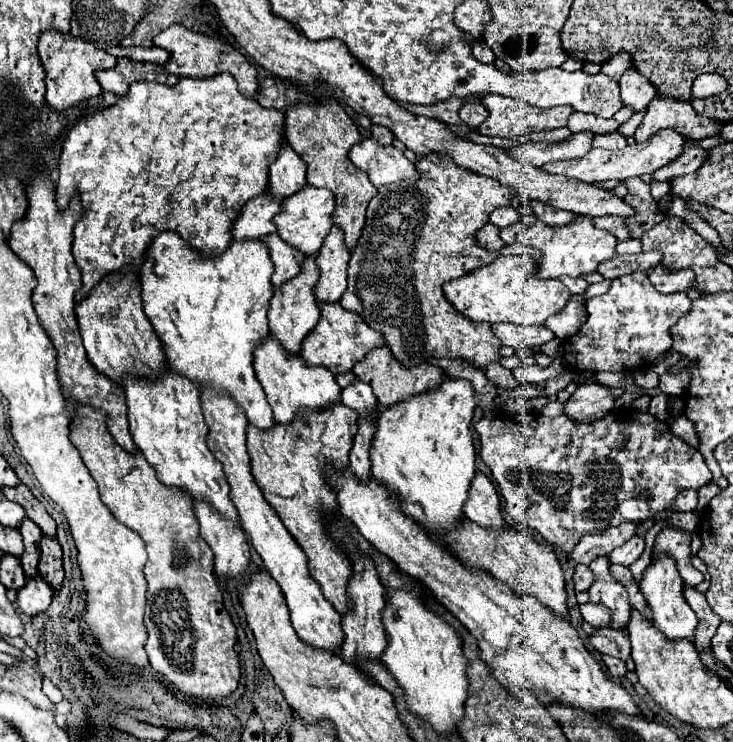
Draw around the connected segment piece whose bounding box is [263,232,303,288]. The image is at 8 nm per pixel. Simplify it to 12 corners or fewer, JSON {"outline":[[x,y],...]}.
{"outline":[[277,232],[263,238],[275,288],[299,274],[303,254]]}

